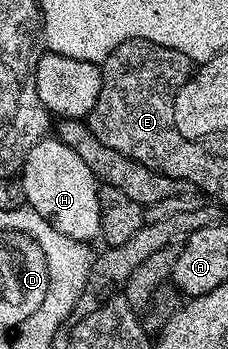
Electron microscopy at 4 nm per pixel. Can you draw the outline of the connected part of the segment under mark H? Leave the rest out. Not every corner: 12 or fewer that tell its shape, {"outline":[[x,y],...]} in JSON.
{"outline":[[41,138],[22,198],[58,232],[91,243],[100,186],[82,156]]}

